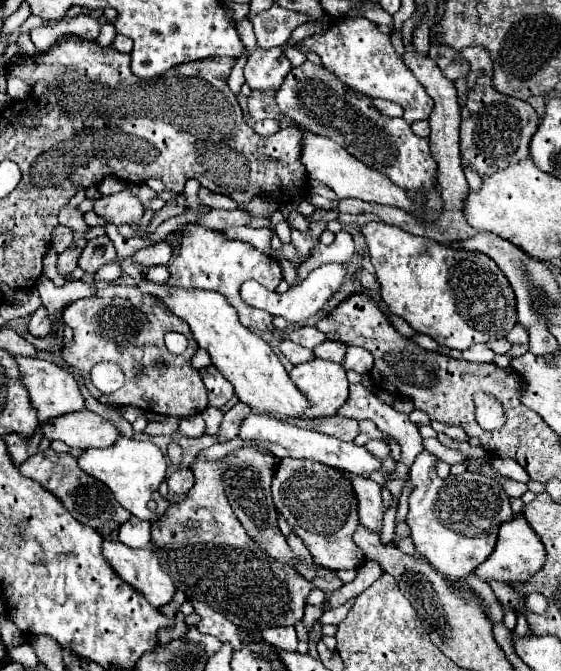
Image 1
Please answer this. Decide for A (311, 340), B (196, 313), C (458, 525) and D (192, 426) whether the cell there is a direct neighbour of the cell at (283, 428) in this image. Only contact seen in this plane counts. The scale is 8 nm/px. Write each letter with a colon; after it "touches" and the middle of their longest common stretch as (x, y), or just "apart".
A: apart
B: touches (257, 414)
C: apart
D: apart

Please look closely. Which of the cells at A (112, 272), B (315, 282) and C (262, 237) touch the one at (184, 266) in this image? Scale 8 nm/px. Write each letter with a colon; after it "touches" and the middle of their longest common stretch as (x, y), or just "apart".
A: apart
B: touches (252, 305)
C: touches (246, 241)

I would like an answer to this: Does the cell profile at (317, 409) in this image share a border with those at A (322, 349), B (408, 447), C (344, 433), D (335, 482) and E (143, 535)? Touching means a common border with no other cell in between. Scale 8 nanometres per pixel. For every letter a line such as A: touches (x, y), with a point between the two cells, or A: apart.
A: touches (328, 359)
B: touches (346, 399)
C: touches (326, 415)
D: apart
E: apart

